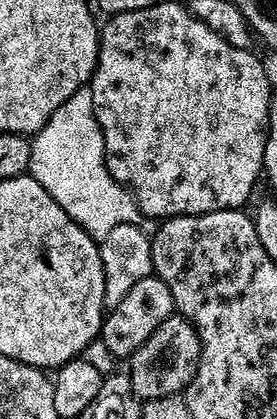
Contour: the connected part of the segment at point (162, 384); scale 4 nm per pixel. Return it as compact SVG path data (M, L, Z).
M172 315L169 319L165 319L165 323L161 323L157 327L157 331L153 331L153 335L149 335L149 339L145 339L145 343L141 343L141 347L129 359L129 365L131 365L129 376L135 396L143 401L152 401L158 397L174 397L182 394L186 390L187 384L193 379L198 362L199 333L186 317Z

